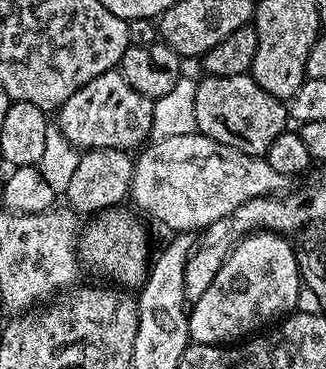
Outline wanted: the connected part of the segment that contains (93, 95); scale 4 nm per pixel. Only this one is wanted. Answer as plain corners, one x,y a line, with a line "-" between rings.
119,68
106,71
86,87
78,87
66,103
58,110
58,127
64,138
77,151
90,149
122,149
136,151
152,136
152,102
153,98
143,97
120,74

